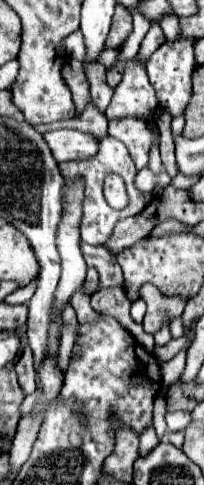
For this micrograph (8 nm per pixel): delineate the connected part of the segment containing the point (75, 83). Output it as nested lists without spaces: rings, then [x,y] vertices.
[[[69,60],[69,62],[63,66],[61,74],[63,74],[65,84],[71,88],[73,102],[75,102],[75,110],[77,110],[75,116],[79,116],[79,114],[85,110],[87,102],[89,102],[89,82],[87,82],[87,78],[85,78],[85,74],[83,74],[81,62],[79,62],[79,60]]]

